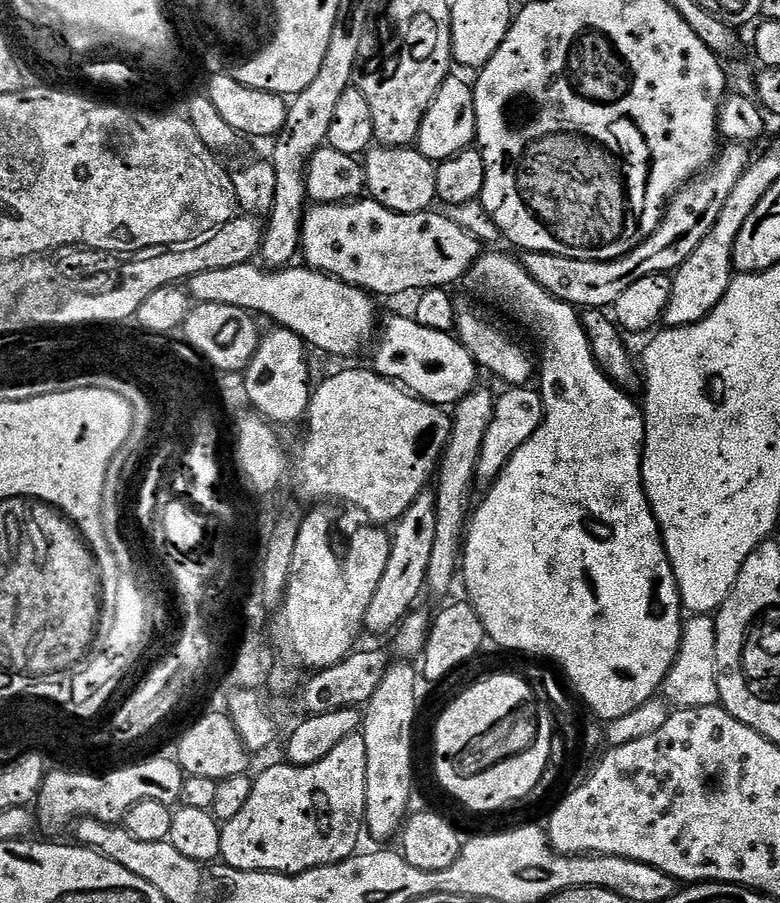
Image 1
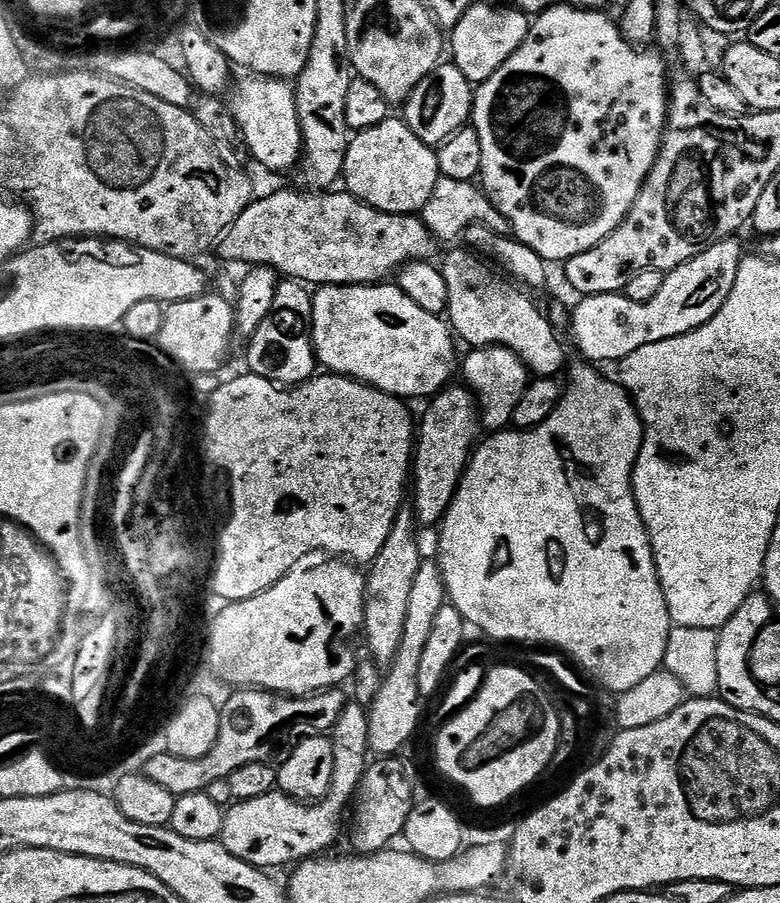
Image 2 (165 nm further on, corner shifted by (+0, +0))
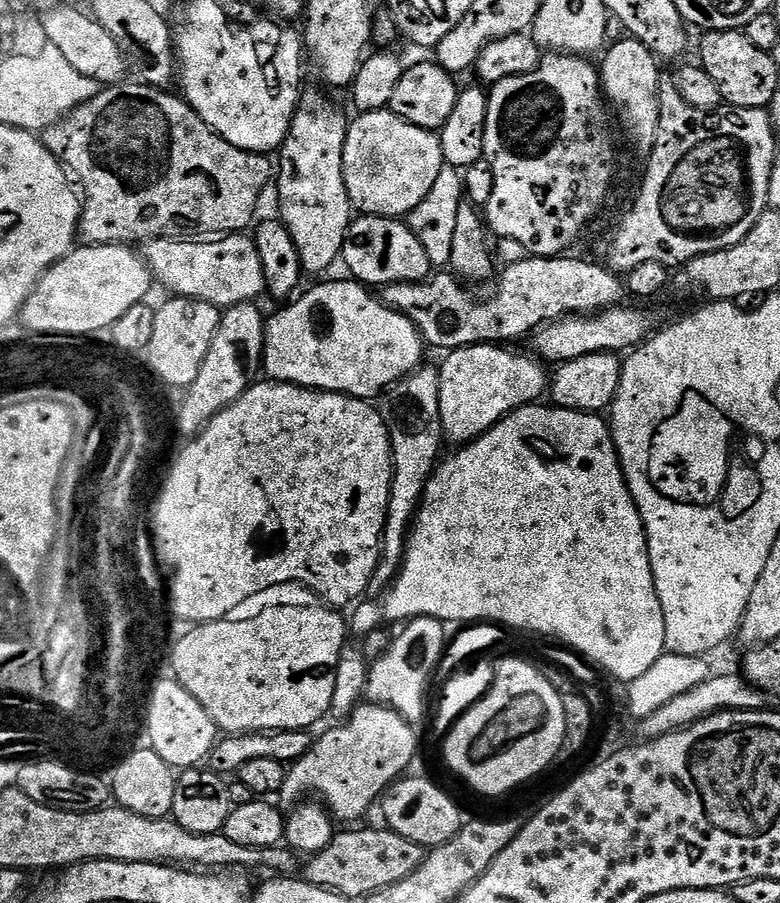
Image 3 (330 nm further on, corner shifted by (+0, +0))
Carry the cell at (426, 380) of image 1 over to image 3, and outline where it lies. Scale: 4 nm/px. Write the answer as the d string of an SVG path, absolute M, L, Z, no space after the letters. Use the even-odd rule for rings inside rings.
M351 278L343 279L310 289L297 304L282 309L277 316L267 317L262 368L268 371L271 379L279 380L282 384L315 388L318 392L340 392L343 396L371 401L421 367L423 360L420 359L426 353L426 345L410 318L395 312L383 299L376 297L375 300L365 285Z

